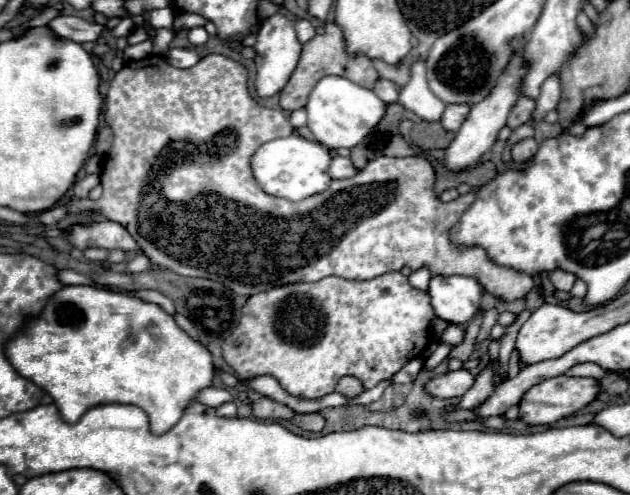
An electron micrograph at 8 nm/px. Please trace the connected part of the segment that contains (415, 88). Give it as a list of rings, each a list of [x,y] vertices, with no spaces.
[[[419,60],[411,66],[411,82],[401,88],[397,104],[415,112],[419,118],[433,122],[441,118],[445,104],[439,98],[431,98],[431,94],[433,92],[429,90],[427,78],[425,78],[425,62]]]

